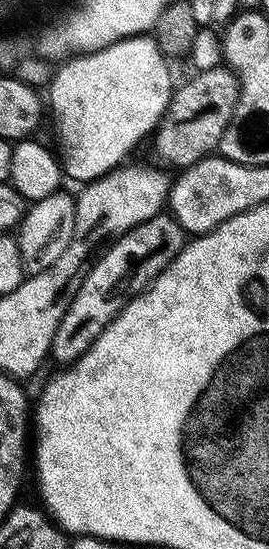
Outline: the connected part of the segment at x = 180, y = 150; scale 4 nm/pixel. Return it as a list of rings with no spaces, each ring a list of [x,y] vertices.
[[[218,65],[219,67],[207,67],[204,71],[196,73],[192,79],[187,79],[183,84],[176,86],[171,93],[171,100],[167,106],[167,111],[163,114],[162,120],[153,132],[153,140],[155,139],[155,151],[159,155],[163,155],[162,162],[168,168],[182,169],[193,165],[197,161],[207,158],[218,148],[221,137],[225,133],[225,129],[231,120],[233,109],[237,105],[237,97],[239,96],[240,78],[226,65]]]

